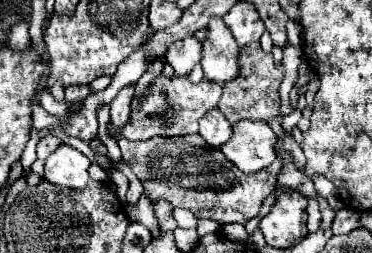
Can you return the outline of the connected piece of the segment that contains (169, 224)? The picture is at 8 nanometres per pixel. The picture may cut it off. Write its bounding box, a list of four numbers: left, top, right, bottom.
[155,200,177,232]

